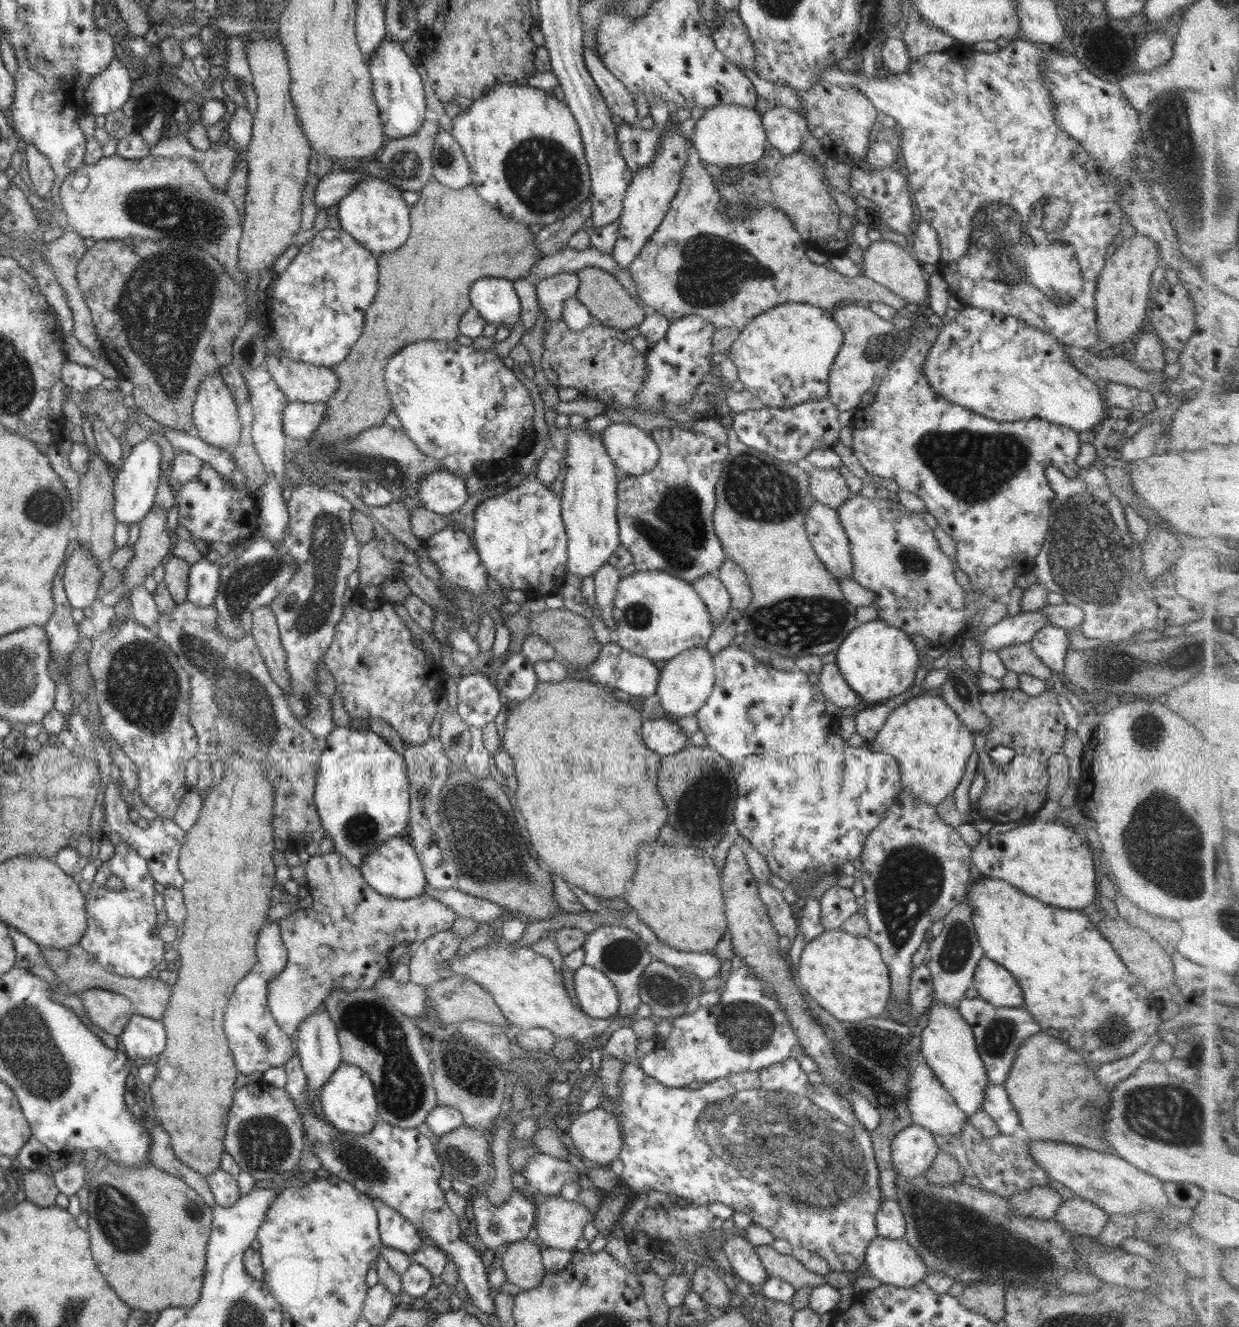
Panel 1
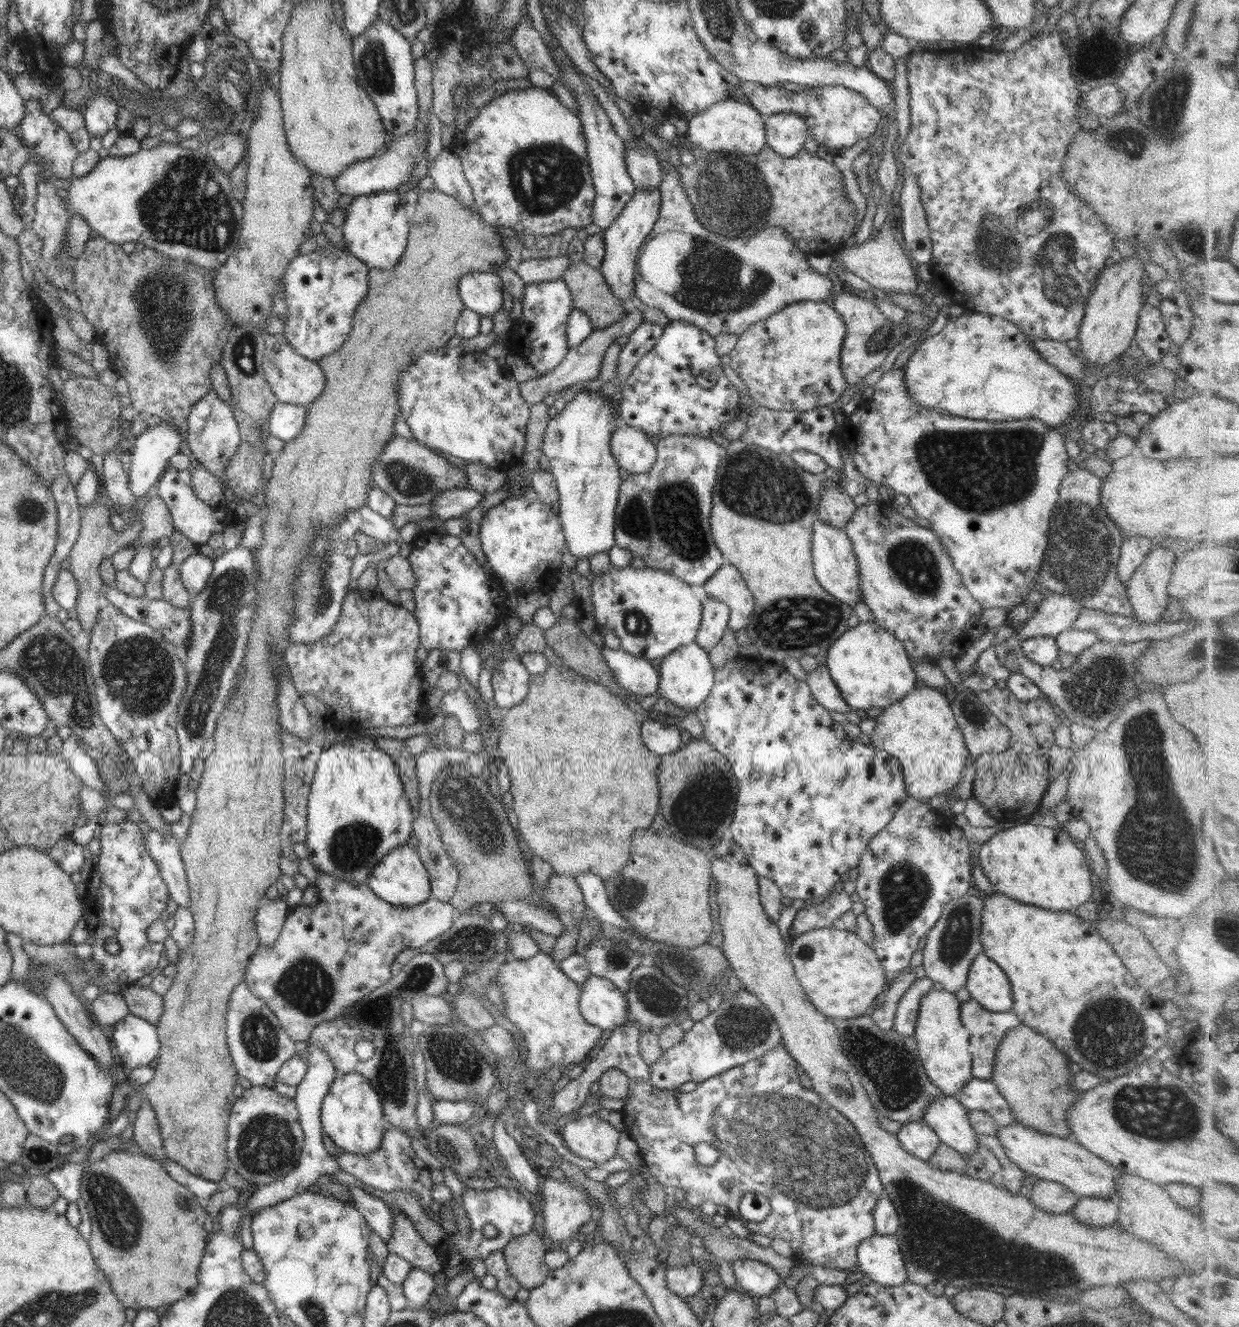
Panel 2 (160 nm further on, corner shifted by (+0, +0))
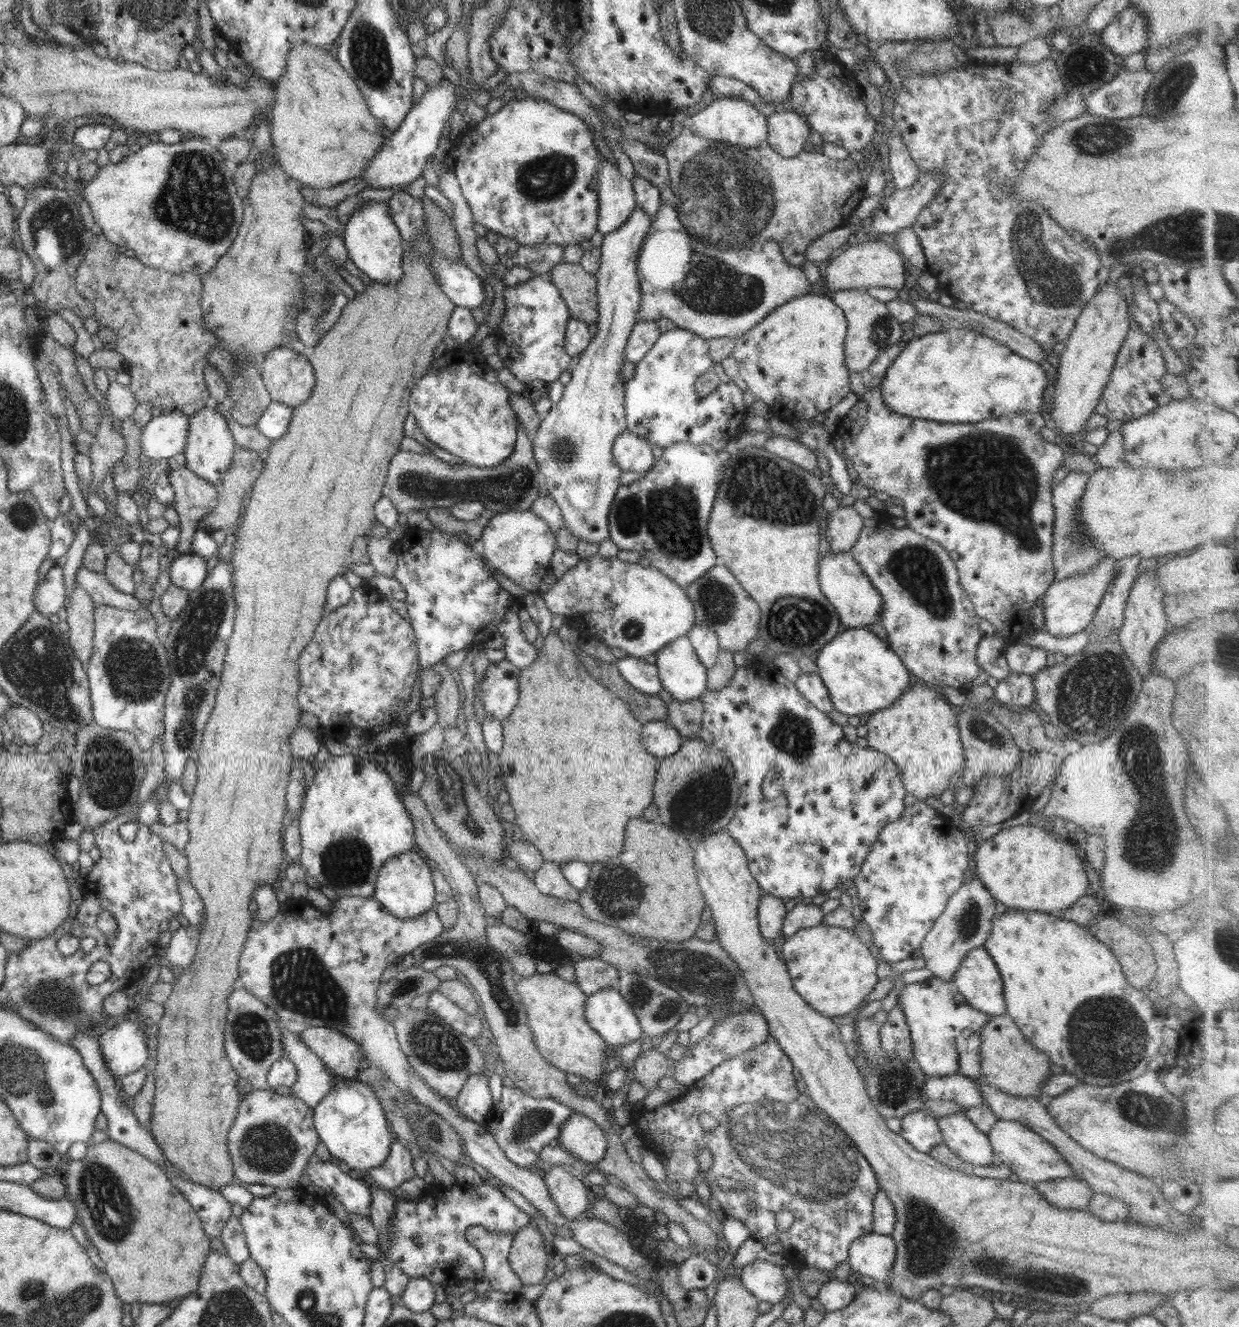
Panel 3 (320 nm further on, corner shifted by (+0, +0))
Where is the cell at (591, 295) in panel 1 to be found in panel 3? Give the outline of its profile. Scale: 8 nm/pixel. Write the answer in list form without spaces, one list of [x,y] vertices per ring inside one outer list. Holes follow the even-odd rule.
[[[560,262],[546,275],[560,291],[572,317],[589,325],[597,322],[597,279],[586,273],[580,263]]]

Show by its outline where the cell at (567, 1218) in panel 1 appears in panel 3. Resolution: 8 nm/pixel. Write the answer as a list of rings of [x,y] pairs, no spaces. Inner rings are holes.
[[[554,1166],[545,1173],[543,1180],[562,1216],[570,1221],[588,1214],[591,1203],[581,1176],[562,1166]]]

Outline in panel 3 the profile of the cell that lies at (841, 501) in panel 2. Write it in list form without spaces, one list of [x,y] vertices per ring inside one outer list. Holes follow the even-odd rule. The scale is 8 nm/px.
[[[839,506],[827,521],[825,536],[831,552],[849,552],[858,540],[864,519],[852,506]]]

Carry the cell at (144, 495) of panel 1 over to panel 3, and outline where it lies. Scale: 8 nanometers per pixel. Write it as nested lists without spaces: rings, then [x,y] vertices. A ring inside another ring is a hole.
[[[180,411],[155,412],[148,425],[141,429],[141,452],[148,456],[150,460],[169,459],[175,454],[183,453],[186,448],[189,431],[189,418],[184,415]]]

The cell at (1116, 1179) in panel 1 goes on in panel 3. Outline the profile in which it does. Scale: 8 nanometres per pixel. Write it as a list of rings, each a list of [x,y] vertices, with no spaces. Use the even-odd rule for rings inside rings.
[[[999,1119],[992,1126],[992,1130],[990,1130],[987,1138],[990,1146],[993,1148],[993,1154],[997,1163],[1010,1168],[1018,1179],[1023,1182],[1035,1184],[1058,1178],[1074,1179],[1074,1169],[1064,1161],[1062,1154],[1052,1144],[1020,1122]]]

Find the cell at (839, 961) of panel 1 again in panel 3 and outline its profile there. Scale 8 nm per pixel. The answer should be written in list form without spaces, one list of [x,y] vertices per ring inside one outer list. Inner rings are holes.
[[[826,925],[797,930],[779,942],[781,960],[787,966],[794,990],[820,1014],[844,1016],[863,1004],[877,983],[877,960],[853,931]]]

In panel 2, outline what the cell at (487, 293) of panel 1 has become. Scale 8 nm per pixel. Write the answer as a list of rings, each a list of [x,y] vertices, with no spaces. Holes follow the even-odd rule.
[[[470,272],[458,282],[458,294],[464,306],[481,316],[493,316],[502,308],[502,280],[492,272]]]

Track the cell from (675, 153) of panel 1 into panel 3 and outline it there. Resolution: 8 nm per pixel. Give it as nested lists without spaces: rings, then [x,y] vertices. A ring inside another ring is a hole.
[[[636,206],[634,213],[620,228],[604,235],[601,246],[601,263],[597,279],[597,335],[590,344],[577,356],[568,370],[571,380],[564,385],[561,400],[551,406],[548,416],[540,422],[534,439],[532,450],[538,470],[545,478],[544,488],[559,506],[565,527],[577,538],[590,544],[599,544],[609,538],[608,513],[611,509],[616,491],[620,488],[622,469],[617,465],[612,454],[612,447],[617,436],[627,430],[625,420],[624,379],[620,376],[622,367],[627,361],[625,346],[637,323],[636,315],[641,307],[641,289],[639,286],[639,270],[637,262],[639,252],[651,225],[650,217]]]

